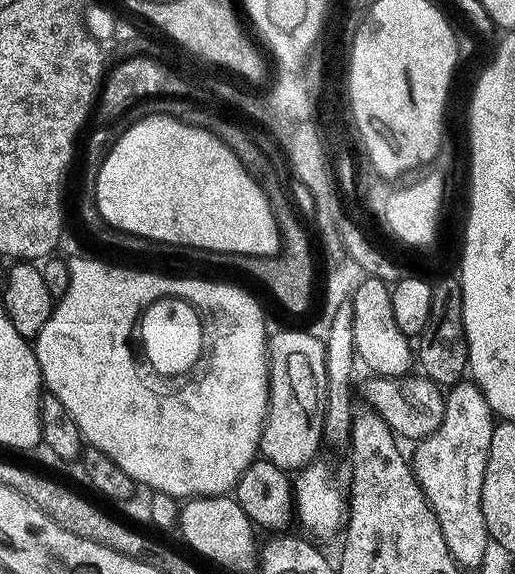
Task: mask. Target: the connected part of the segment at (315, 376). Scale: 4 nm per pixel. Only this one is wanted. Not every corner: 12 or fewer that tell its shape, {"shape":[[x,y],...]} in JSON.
{"shape":[[268,335],[259,454],[297,472],[323,446],[325,343]]}

